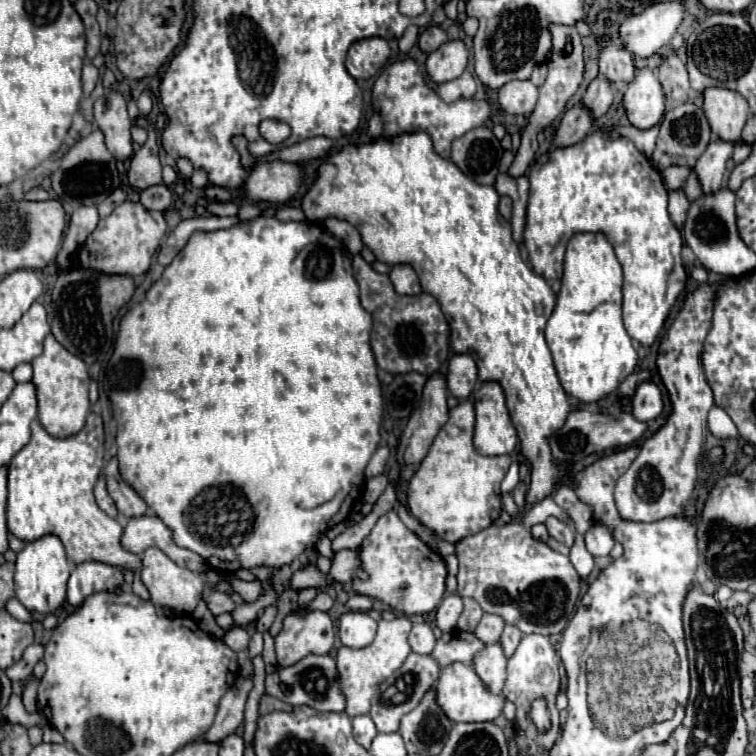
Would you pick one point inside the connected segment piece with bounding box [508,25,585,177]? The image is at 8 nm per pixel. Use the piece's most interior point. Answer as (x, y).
(566, 66)

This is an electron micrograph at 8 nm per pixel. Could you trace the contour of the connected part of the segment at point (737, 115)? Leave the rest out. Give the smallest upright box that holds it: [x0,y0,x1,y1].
[703,89,747,141]

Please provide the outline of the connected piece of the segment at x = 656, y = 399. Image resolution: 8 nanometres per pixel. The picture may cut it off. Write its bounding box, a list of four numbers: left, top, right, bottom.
[631,381,663,421]

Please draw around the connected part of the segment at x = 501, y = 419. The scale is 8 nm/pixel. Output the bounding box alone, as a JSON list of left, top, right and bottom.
[473,383,517,455]

